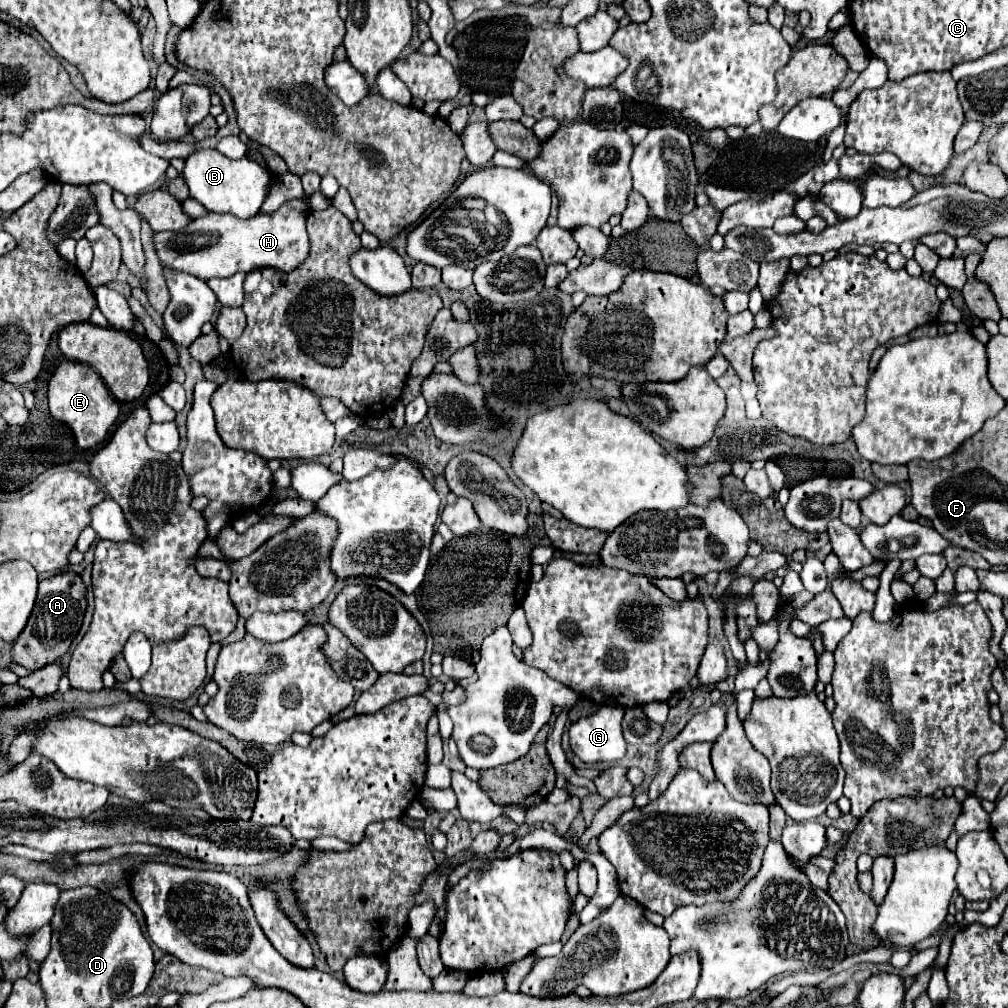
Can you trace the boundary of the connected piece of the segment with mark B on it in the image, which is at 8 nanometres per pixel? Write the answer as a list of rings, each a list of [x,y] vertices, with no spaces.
[[[213,148],[193,152],[185,160],[183,178],[191,190],[191,196],[197,198],[209,212],[233,214],[241,220],[247,220],[247,218],[253,218],[255,214],[259,214],[261,204],[267,198],[267,190],[271,184],[269,170],[263,164],[259,164],[257,160],[251,160],[247,156],[243,156],[239,160],[231,160]]]

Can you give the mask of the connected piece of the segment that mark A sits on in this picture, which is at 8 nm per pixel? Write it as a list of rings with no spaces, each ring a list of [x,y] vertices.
[[[63,572],[53,578],[41,580],[35,608],[29,616],[25,630],[19,634],[19,638],[15,640],[15,646],[13,646],[15,662],[29,670],[39,670],[39,668],[51,664],[55,658],[63,656],[69,650],[73,638],[77,636],[77,632],[81,628],[85,608],[87,608],[85,586],[77,574]]]

